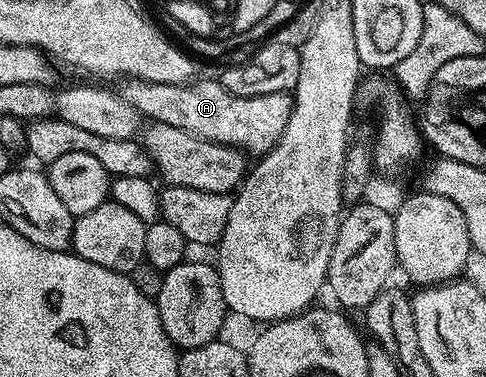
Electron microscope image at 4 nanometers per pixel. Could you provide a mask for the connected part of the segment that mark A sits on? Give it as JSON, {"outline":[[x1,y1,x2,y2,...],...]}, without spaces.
{"outline":[[130,79,123,85,126,86,121,86,122,98,132,103,132,107,136,107,143,118,160,125,180,127,180,131,188,131,205,141,231,145,232,148,241,149,250,155,266,153,278,142,292,108,290,93,241,97,229,93,218,79,195,79,185,85]]}

